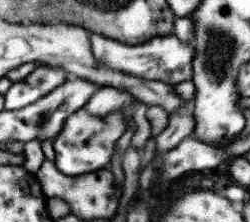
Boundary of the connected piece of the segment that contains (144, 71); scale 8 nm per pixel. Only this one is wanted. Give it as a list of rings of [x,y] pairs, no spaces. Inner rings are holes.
[[[93,33],[91,44],[97,60],[101,64],[113,67],[117,72],[140,79],[170,84],[191,81],[194,48],[188,43],[178,41],[175,35],[152,36],[146,43],[125,45],[115,41],[115,39],[106,38],[100,33]]]

